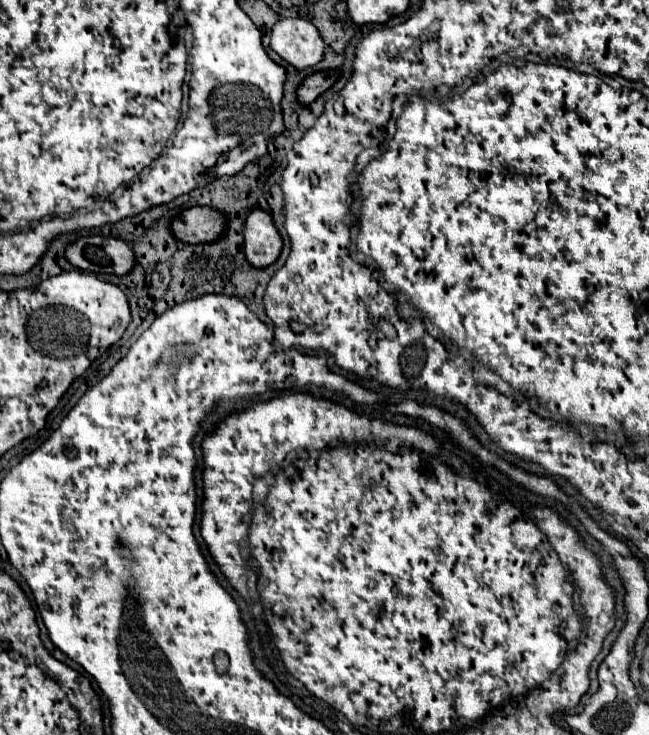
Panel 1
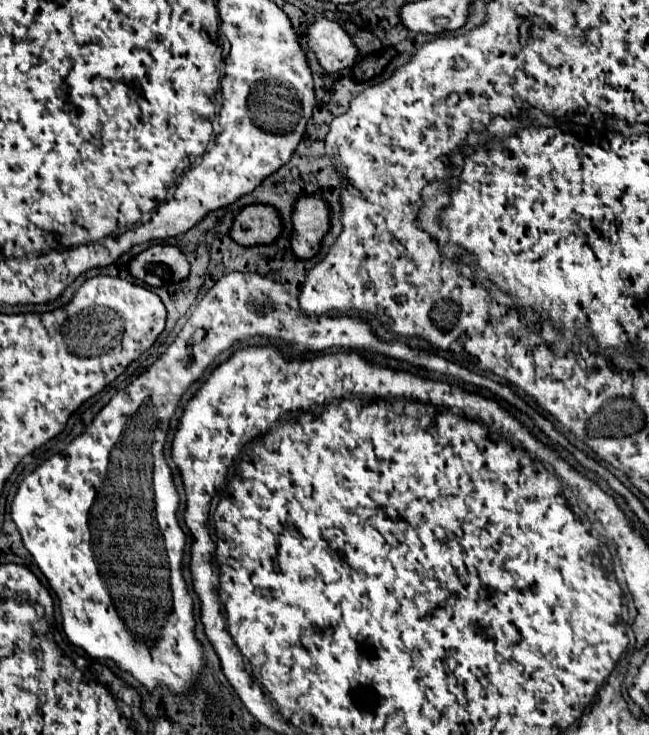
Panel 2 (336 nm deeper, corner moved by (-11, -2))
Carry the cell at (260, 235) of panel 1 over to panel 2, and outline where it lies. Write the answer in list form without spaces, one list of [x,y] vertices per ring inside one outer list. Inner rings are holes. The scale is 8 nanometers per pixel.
[[[319,195],[299,197],[291,213],[291,251],[297,259],[311,259],[329,231],[329,207]]]

